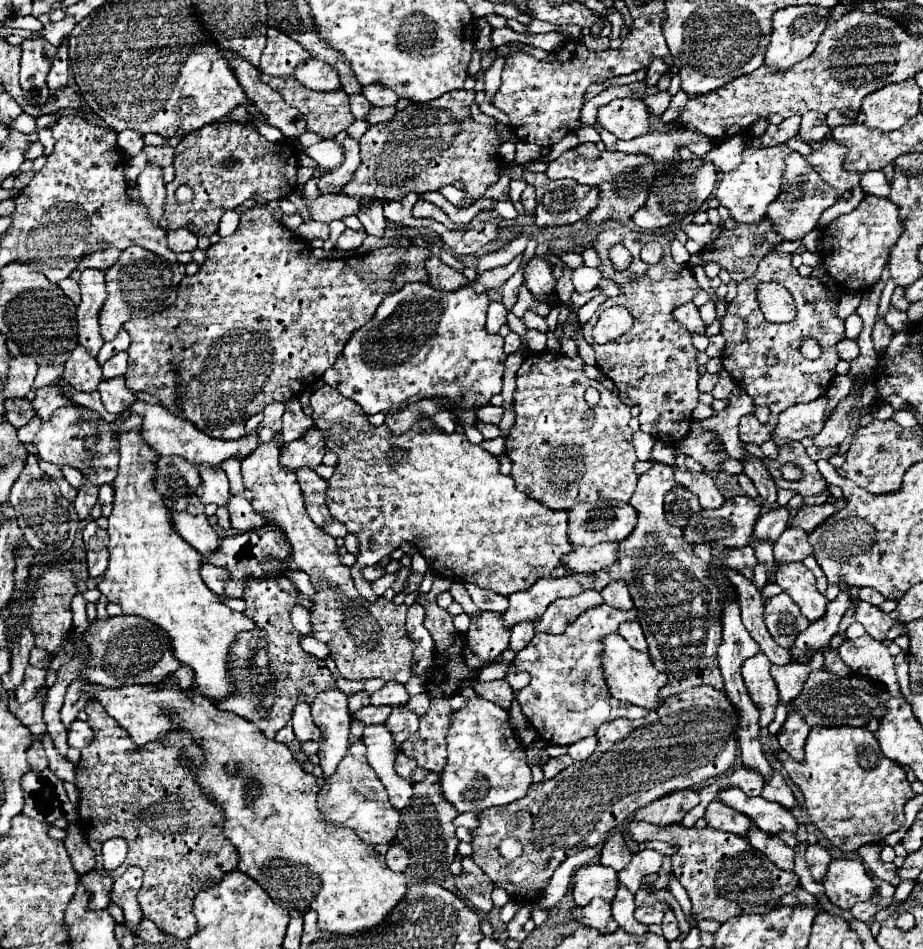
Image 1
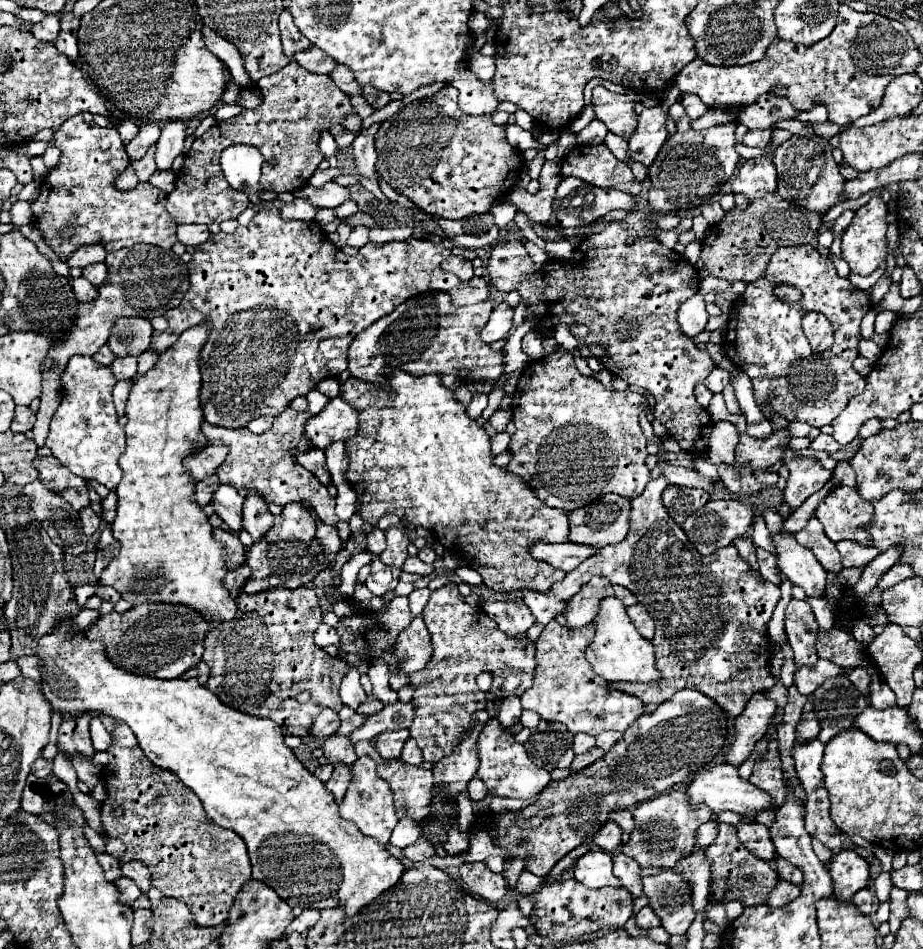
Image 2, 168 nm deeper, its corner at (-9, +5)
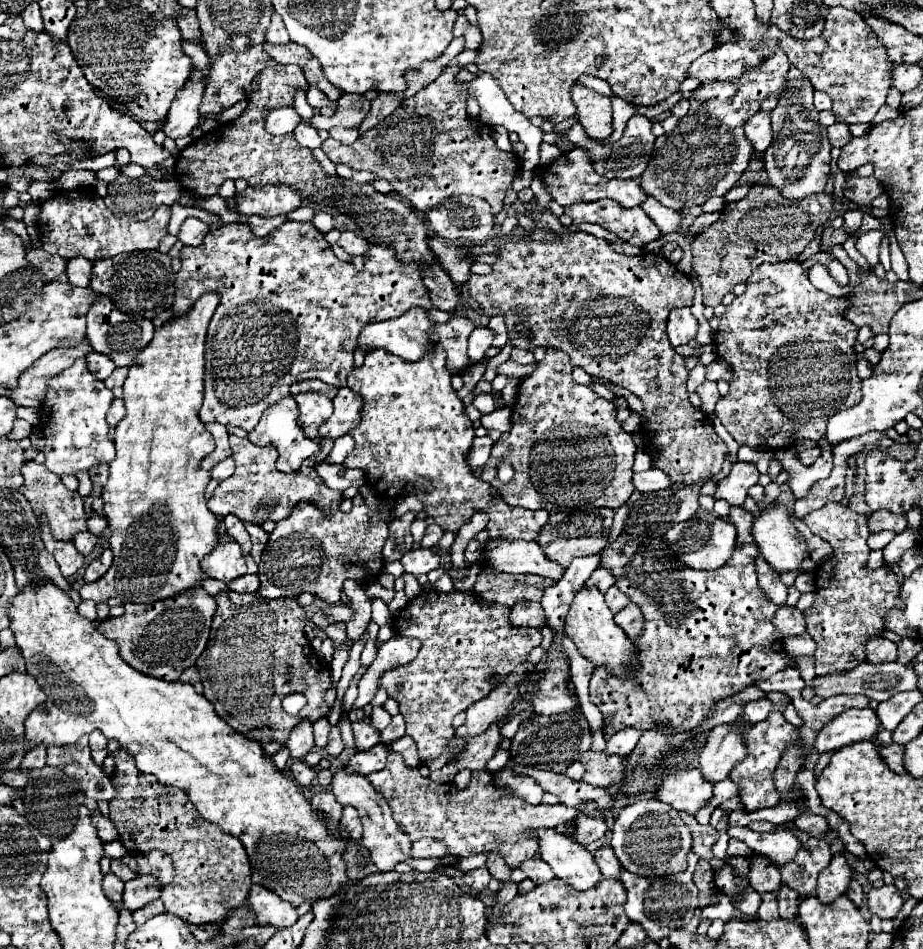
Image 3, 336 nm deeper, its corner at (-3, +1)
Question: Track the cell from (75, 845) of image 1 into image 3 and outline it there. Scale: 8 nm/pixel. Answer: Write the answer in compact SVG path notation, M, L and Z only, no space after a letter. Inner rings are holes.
M113 873L105 875L105 879L103 879L103 891L109 897L109 901L113 901L113 905L117 905L117 907L121 907L123 887L125 887L125 883L119 881L119 877L115 877Z

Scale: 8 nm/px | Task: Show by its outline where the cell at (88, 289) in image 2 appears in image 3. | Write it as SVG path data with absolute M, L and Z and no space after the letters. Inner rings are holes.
M101 297L87 313L87 339L91 347L111 357L117 367L129 367L133 363L133 357L153 339L153 331L155 327L149 319L129 317L121 313L107 297Z

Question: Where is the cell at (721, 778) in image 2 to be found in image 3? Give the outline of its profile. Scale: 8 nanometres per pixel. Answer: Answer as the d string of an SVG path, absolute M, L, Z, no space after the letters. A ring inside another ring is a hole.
M679 769L665 775L655 789L655 799L669 803L677 811L695 815L711 799L711 783L707 783L699 769Z

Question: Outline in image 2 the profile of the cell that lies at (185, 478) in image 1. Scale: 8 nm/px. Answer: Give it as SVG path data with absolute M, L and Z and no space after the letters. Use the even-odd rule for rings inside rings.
M207 445L207 447L203 447L203 451L187 455L183 459L183 465L189 469L189 473L195 481L203 481L205 477L209 477L217 471L217 467L225 459L225 453L227 453L225 445Z

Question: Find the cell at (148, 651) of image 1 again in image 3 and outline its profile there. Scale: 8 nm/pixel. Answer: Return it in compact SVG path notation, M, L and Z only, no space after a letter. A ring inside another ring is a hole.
M201 587L193 589L193 593L177 593L177 597L145 605L139 613L133 613L133 603L125 603L125 613L117 619L109 617L101 621L99 631L119 643L121 657L133 669L163 681L177 681L185 669L195 665L205 649L215 609L215 597Z

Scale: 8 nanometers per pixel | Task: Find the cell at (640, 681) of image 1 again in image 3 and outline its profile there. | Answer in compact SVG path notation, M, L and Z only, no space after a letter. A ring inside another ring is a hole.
M581 587L575 597L573 603L569 607L569 613L565 617L565 635L577 645L579 653L589 659L591 663L595 663L597 667L605 665L611 669L613 675L623 677L629 675L633 671L633 665L637 657L637 649L633 647L633 643L629 641L629 637L615 625L613 621L613 613L609 611L609 607L605 605L603 593L599 589L593 587Z

